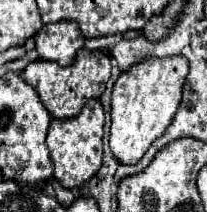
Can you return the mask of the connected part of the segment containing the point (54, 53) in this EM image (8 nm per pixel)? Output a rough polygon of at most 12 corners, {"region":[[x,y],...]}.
{"region":[[71,20],[45,24],[35,36],[43,60],[69,66],[83,34]]}

